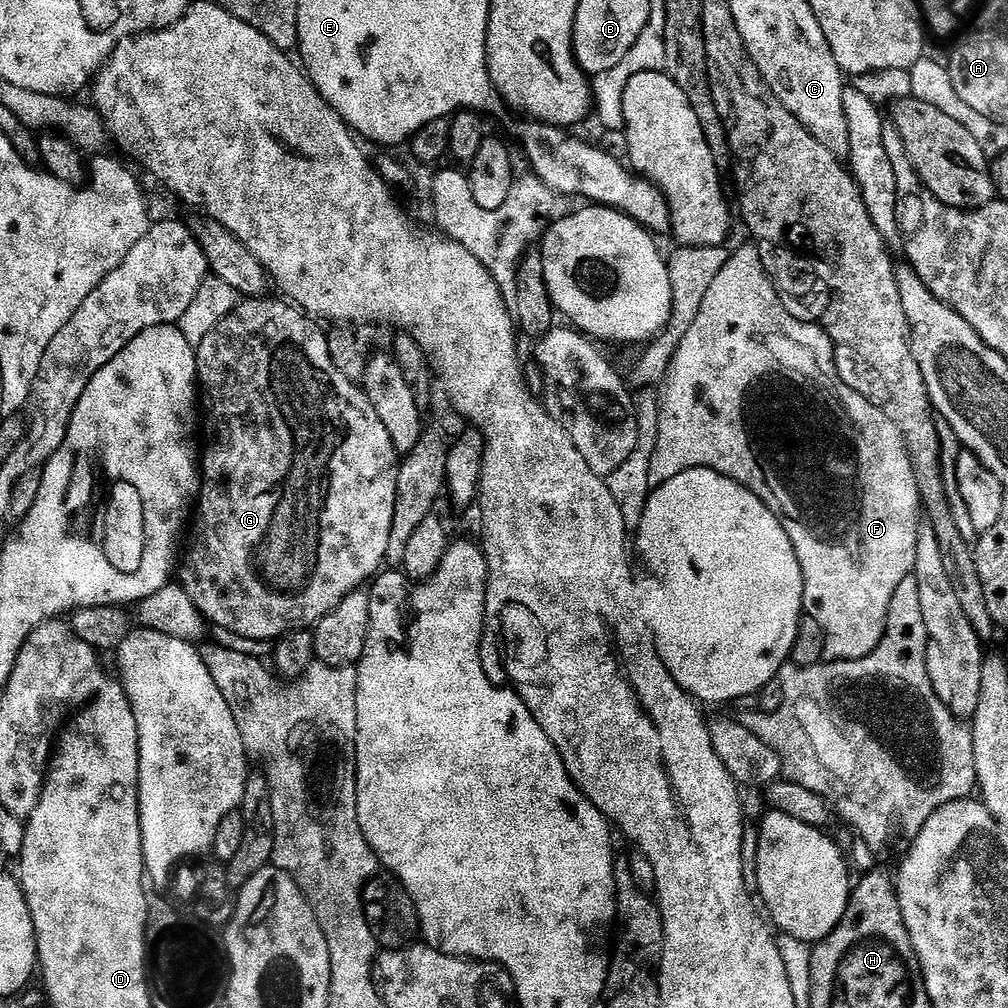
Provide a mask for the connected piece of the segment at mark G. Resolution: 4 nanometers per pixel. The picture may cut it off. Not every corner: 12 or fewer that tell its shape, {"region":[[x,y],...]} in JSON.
{"region":[[325,329],[195,347],[179,579],[275,642],[385,567],[402,456]]}

